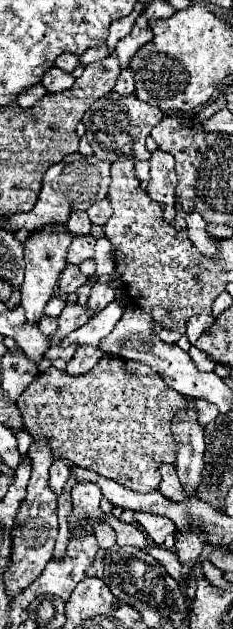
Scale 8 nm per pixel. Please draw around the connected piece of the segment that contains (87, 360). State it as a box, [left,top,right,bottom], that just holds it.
[67,345,105,375]

